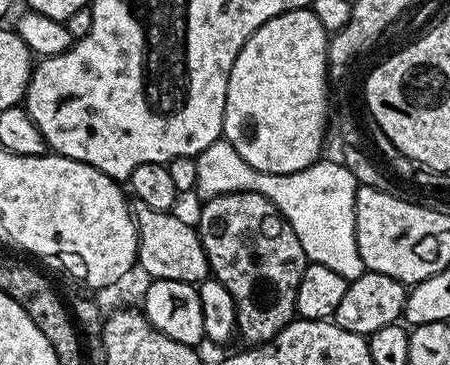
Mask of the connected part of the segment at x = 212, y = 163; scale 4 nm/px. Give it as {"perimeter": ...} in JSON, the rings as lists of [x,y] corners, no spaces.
{"perimeter":[[[223,139],[210,143],[210,147],[206,147],[206,151],[199,153],[195,159],[198,167],[195,192],[201,193],[201,198],[207,199],[227,193],[262,195],[266,199],[270,199],[270,203],[274,203],[274,207],[278,207],[281,215],[288,220],[290,227],[294,227],[294,235],[298,235],[298,243],[302,243],[309,262],[330,267],[334,271],[338,271],[338,275],[342,275],[348,281],[358,279],[366,272],[362,263],[362,255],[358,255],[356,228],[354,227],[354,207],[356,206],[358,186],[354,175],[350,175],[348,168],[339,160],[321,159],[315,161],[310,167],[293,173],[260,173],[254,167],[250,167],[250,163],[246,163],[246,159],[242,159],[242,155],[238,155],[238,151],[234,151],[234,147],[229,141]]]}

